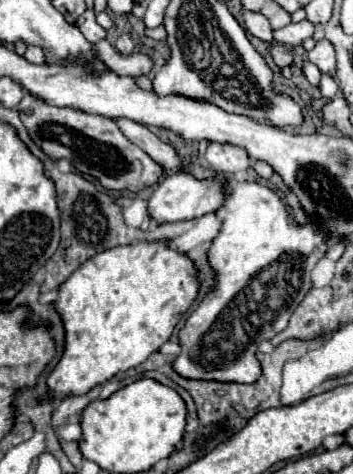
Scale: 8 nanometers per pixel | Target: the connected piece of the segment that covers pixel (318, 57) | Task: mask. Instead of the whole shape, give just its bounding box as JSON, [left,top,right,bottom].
[307,40,335,74]

